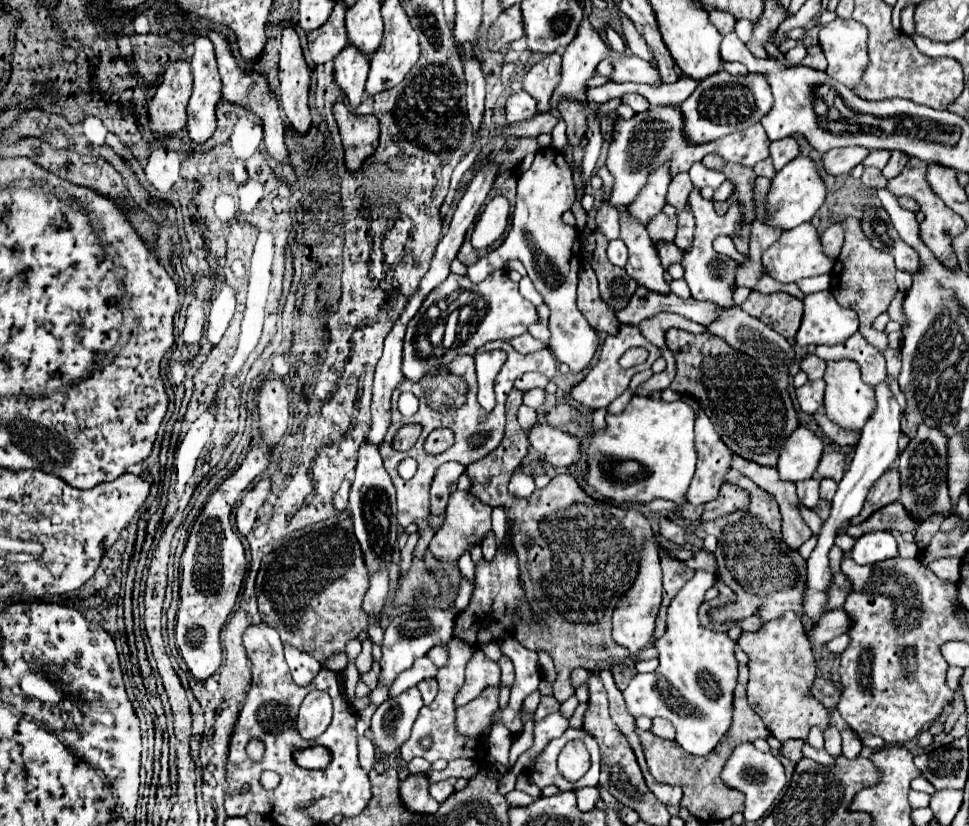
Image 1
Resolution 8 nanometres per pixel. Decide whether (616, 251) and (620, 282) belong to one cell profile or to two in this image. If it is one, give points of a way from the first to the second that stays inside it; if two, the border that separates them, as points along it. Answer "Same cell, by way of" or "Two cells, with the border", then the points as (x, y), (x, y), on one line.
Two cells, with the border (608, 256), (612, 264), (615, 264), (619, 267), (625, 267)

